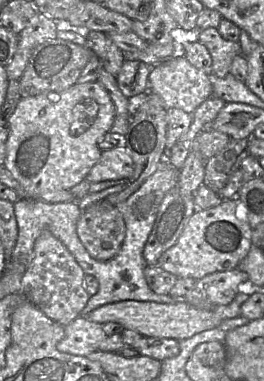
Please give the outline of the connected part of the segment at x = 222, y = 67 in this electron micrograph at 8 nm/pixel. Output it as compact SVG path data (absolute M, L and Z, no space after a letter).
M210 27L196 30L199 41L204 44L212 58L212 73L223 78L230 73L233 59L241 54L239 42L229 41L222 37L218 28Z

